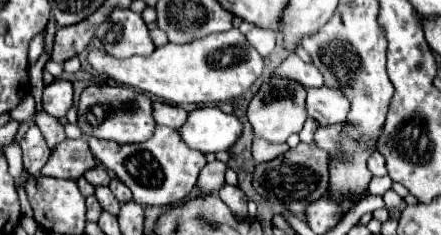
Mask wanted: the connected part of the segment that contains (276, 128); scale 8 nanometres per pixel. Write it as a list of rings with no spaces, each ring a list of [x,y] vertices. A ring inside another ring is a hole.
[[[271,77],[267,83],[263,83],[247,109],[247,117],[255,135],[271,143],[285,143],[289,135],[299,133],[305,119],[309,117],[305,113],[305,95],[307,89],[301,87],[301,83],[293,83],[291,79]]]

